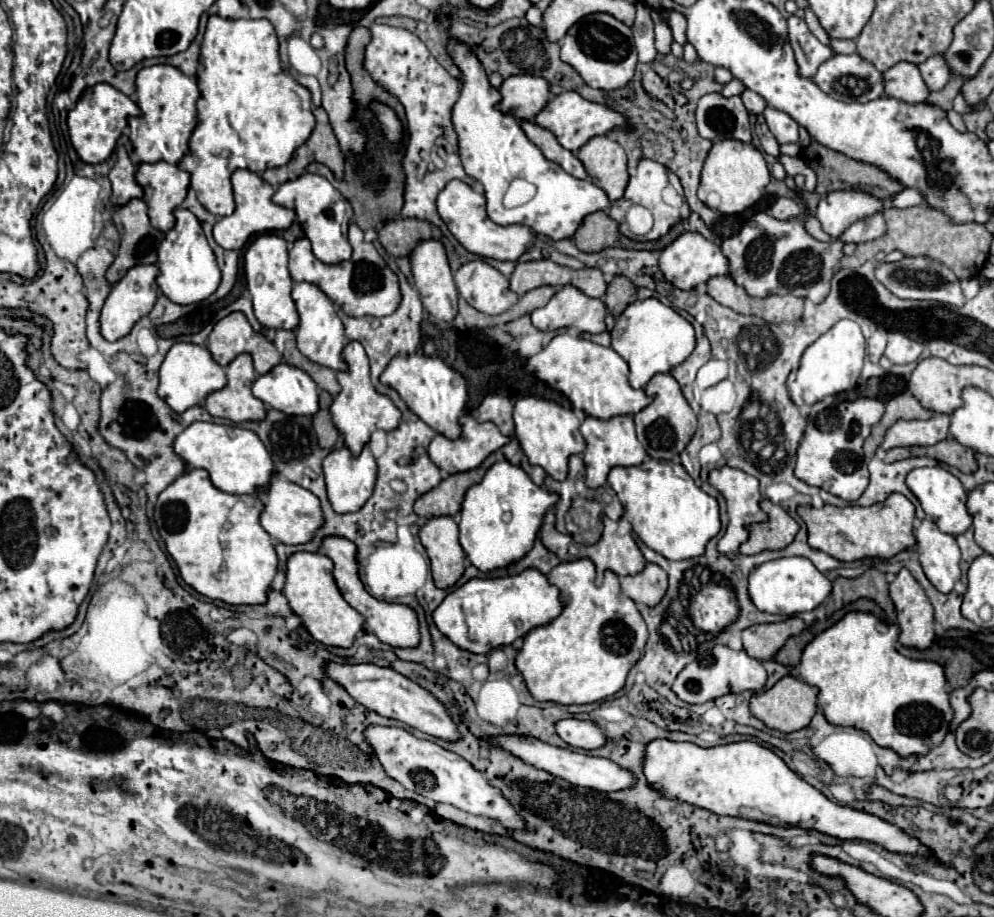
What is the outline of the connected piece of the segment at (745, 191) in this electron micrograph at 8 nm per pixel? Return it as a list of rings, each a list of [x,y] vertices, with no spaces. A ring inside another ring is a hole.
[[[721,140],[713,144],[705,160],[705,166],[701,172],[699,200],[721,214],[739,214],[751,208],[761,198],[769,180],[771,180],[769,168],[761,152],[753,144],[745,144],[739,140]]]

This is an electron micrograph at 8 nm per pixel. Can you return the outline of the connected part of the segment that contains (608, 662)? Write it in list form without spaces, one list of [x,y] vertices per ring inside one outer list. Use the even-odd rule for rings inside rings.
[[[589,558],[561,562],[549,572],[547,578],[551,584],[555,584],[561,590],[565,608],[553,622],[545,626],[537,626],[529,634],[523,636],[523,646],[517,652],[515,666],[523,674],[531,696],[539,702],[555,702],[563,706],[591,704],[591,702],[613,696],[625,686],[625,678],[629,670],[643,658],[645,644],[649,638],[647,626],[635,602],[621,594],[619,578],[611,570],[607,570],[603,578],[597,578],[595,566],[593,562],[589,562]]]

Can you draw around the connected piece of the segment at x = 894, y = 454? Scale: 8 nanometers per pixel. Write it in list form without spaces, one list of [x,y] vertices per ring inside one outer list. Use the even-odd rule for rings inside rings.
[[[941,440],[941,442],[933,444],[933,446],[923,446],[923,448],[921,446],[893,448],[893,450],[887,450],[883,460],[885,462],[897,462],[897,460],[903,460],[903,458],[909,458],[909,456],[929,456],[929,458],[935,458],[937,462],[955,466],[961,472],[967,472],[967,474],[977,470],[975,452],[971,448],[961,446],[955,440]]]

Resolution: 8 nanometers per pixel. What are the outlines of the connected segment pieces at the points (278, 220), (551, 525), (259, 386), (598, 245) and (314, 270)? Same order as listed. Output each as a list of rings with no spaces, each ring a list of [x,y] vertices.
[[[235,170],[233,176],[231,176],[231,182],[233,182],[233,192],[235,192],[235,212],[231,216],[225,216],[221,218],[215,228],[213,228],[213,238],[215,242],[225,248],[225,250],[241,250],[247,240],[253,236],[253,234],[261,234],[261,232],[271,232],[271,230],[285,230],[293,224],[295,220],[295,214],[293,210],[289,208],[283,208],[283,206],[277,206],[271,196],[273,196],[273,186],[267,184],[259,174],[251,172],[251,170]]]
[[[549,510],[545,514],[539,536],[541,536],[541,542],[545,548],[549,548],[561,560],[567,560],[567,534],[561,534],[555,530],[555,512],[553,510]]]
[[[285,362],[255,380],[253,396],[293,416],[311,416],[319,410],[319,392],[313,378]]]
[[[593,212],[587,214],[573,234],[573,240],[579,250],[583,252],[599,252],[609,246],[623,246],[633,250],[651,250],[655,248],[655,242],[635,242],[619,232],[617,222],[613,222],[605,212]]]
[[[349,224],[349,244],[353,256],[339,264],[323,264],[311,252],[311,242],[299,238],[289,252],[289,272],[295,282],[317,284],[335,304],[339,304],[351,316],[387,316],[401,304],[401,290],[397,274],[385,264],[381,254],[371,242],[363,240],[363,230],[357,224]]]

